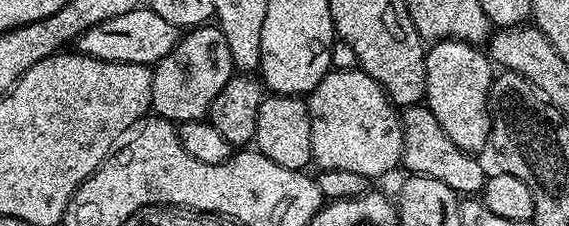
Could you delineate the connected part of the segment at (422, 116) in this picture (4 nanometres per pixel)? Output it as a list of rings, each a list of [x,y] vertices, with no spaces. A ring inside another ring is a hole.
[[[425,103],[411,104],[404,112],[404,131],[406,134],[406,149],[402,151],[401,167],[407,168],[405,171],[410,174],[436,178],[436,182],[444,182],[450,189],[459,194],[478,194],[482,187],[486,185],[487,169],[482,169],[482,164],[478,161],[479,157],[473,152],[460,150],[448,134],[444,134],[444,129],[440,127],[440,122],[436,122],[436,114],[427,108]]]

